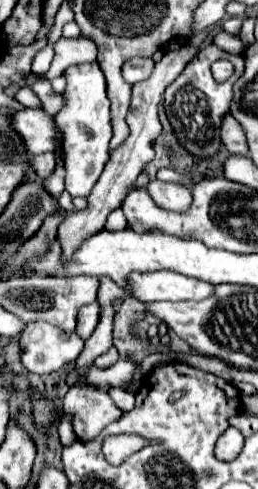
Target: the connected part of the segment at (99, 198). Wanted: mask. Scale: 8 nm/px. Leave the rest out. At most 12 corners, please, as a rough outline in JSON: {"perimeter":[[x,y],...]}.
{"perimeter":[[199,47],[167,51],[133,85],[131,129],[111,153],[85,211],[59,225],[63,255],[105,227],[153,161],[159,103]]}

